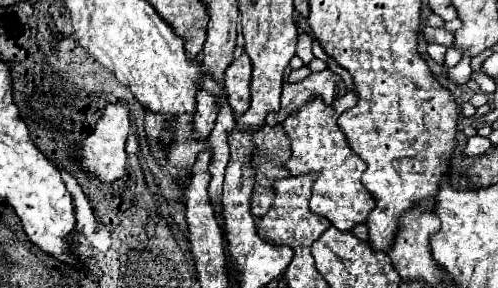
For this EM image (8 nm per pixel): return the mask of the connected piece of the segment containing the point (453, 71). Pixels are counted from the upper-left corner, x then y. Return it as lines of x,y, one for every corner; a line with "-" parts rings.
463,56
458,64
449,68
446,72
447,77
456,84
464,85
471,79
471,58

